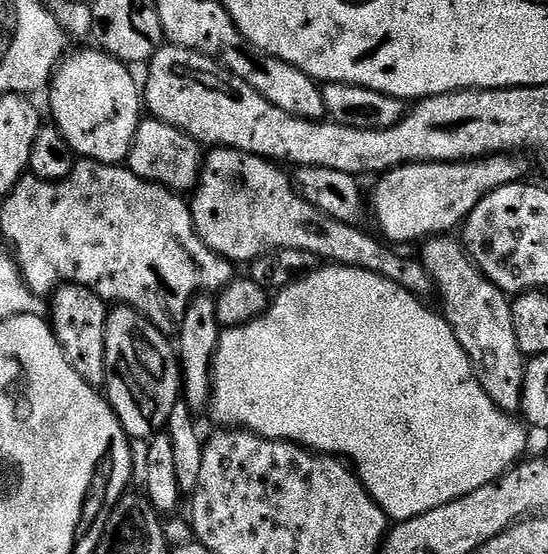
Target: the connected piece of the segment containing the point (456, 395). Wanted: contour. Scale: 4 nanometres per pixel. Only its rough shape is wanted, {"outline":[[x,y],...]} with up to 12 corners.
{"outline":[[335,263],[222,331],[211,413],[393,522],[526,425],[448,320]]}

